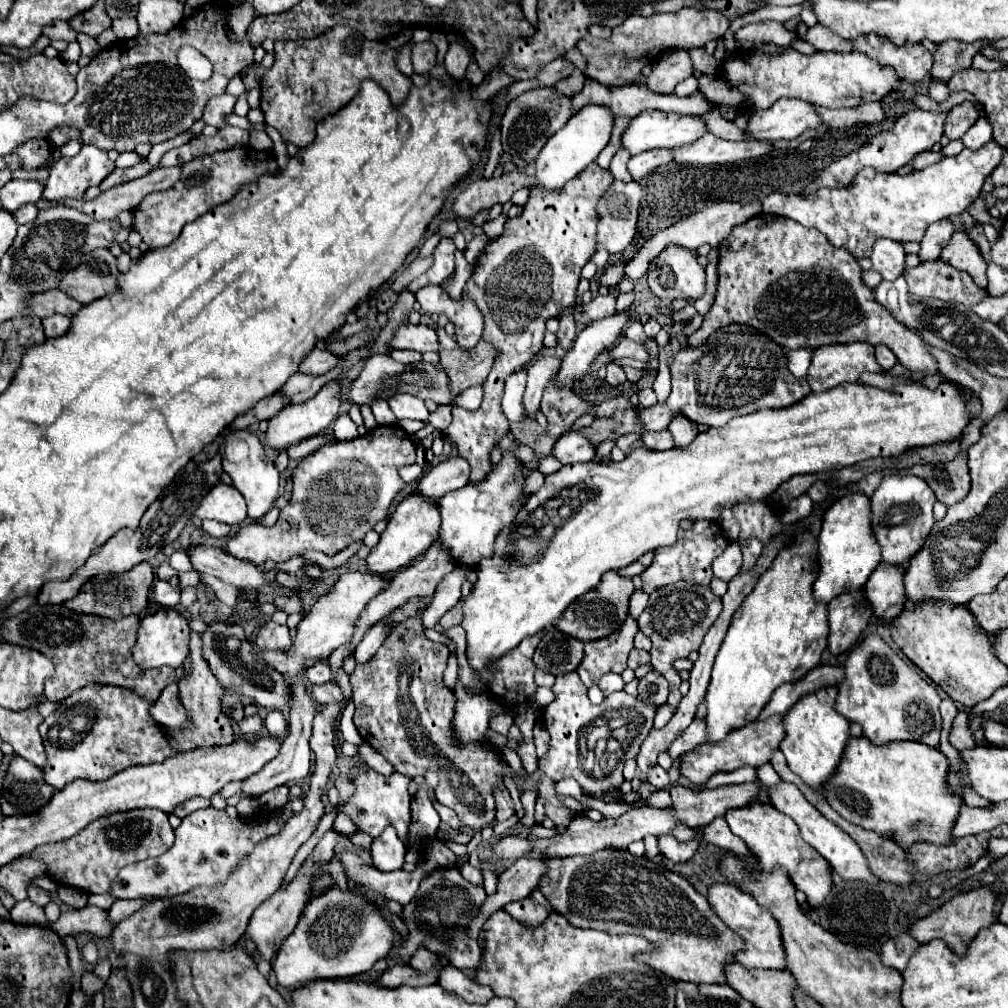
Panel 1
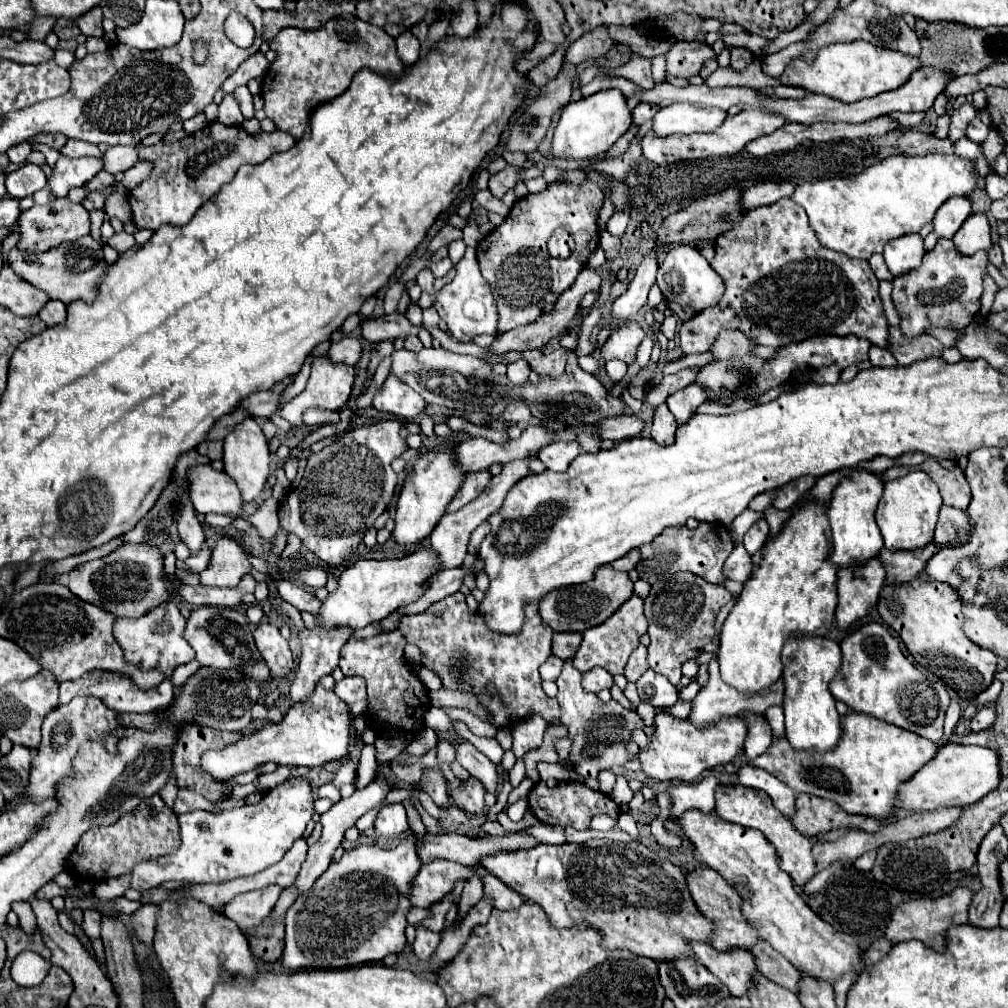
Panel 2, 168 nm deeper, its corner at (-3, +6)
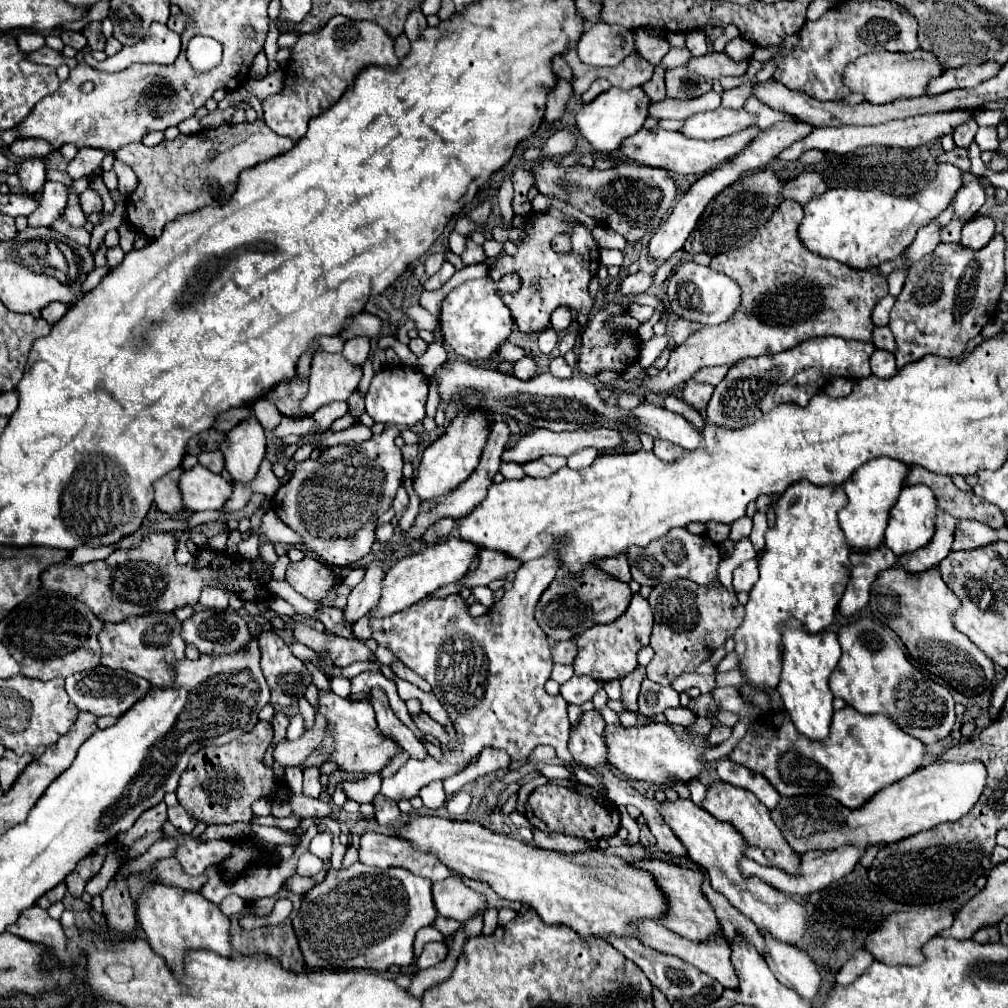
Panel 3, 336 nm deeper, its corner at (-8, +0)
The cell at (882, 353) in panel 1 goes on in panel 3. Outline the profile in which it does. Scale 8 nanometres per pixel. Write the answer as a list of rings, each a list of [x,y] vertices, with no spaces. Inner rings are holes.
[[[874,350],[872,358],[870,358],[870,366],[872,366],[872,374],[878,378],[892,378],[898,368],[896,368],[896,360],[894,354],[888,350]]]

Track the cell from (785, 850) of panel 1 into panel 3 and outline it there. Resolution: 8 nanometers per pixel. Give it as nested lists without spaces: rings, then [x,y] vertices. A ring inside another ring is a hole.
[[[726,782],[712,784],[708,788],[708,796],[704,800],[704,810],[708,810],[716,820],[728,822],[736,830],[740,830],[742,836],[748,840],[748,844],[758,846],[758,850],[756,848],[746,850],[746,856],[752,858],[754,862],[758,862],[762,866],[776,866],[776,868],[782,868],[784,872],[790,872],[790,874],[800,872],[800,854],[790,848],[790,844],[786,842],[782,832],[772,822],[770,810],[752,792],[732,786],[732,784],[726,784]],[[772,858],[774,858],[774,862],[772,862]]]

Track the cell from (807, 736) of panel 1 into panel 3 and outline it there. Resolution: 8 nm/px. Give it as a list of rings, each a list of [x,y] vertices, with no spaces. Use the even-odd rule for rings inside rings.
[[[788,620],[782,628],[782,678],[778,684],[780,698],[786,712],[790,714],[796,730],[808,740],[822,742],[830,734],[832,722],[832,692],[828,678],[840,660],[840,644],[834,632],[820,632],[818,636],[808,634],[796,620]]]

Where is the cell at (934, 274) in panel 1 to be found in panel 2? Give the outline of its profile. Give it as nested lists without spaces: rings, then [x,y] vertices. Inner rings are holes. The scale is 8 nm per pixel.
[[[937,240],[935,248],[929,250],[923,258],[923,264],[915,270],[911,270],[909,274],[895,278],[893,280],[893,304],[895,310],[901,316],[901,330],[903,336],[911,338],[911,336],[921,336],[927,332],[929,326],[941,326],[941,328],[955,328],[955,326],[967,326],[967,322],[973,320],[973,316],[979,312],[981,308],[981,292],[983,292],[983,276],[987,274],[987,252],[977,252],[973,256],[963,256],[959,254],[959,250],[953,246],[951,240]]]

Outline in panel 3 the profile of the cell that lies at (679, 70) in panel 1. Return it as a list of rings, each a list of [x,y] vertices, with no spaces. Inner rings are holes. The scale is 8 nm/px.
[[[710,52],[698,58],[690,58],[686,68],[704,78],[718,80],[722,76],[742,76],[748,68],[748,62],[734,62],[724,52]]]

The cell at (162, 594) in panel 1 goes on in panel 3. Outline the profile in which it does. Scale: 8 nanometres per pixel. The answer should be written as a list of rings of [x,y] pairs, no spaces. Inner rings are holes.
[[[204,588],[200,596],[200,604],[204,608],[214,608],[214,610],[226,610],[228,608],[228,596],[218,590],[218,588]]]

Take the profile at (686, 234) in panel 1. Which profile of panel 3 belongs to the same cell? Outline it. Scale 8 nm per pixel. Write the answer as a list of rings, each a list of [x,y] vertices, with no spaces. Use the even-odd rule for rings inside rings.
[[[804,172],[798,178],[784,182],[782,192],[780,192],[780,200],[794,200],[800,206],[806,206],[808,200],[822,194],[826,188],[828,188],[828,184],[822,180],[820,174]]]

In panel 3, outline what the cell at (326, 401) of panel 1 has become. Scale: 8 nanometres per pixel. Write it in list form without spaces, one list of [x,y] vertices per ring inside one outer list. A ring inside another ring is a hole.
[[[316,352],[312,358],[310,370],[310,390],[302,400],[302,410],[306,416],[312,416],[318,408],[336,402],[348,400],[362,378],[362,368],[348,364],[342,354]]]

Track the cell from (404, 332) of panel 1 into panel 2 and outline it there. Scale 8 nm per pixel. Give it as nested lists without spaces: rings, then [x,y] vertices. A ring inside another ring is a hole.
[[[383,314],[383,316],[371,316],[361,324],[361,336],[369,342],[383,342],[399,336],[411,336],[419,334],[421,328],[413,326],[405,316],[401,314]]]

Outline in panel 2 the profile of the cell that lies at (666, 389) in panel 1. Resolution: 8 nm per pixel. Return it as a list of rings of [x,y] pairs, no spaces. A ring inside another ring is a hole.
[[[666,403],[659,405],[655,410],[655,418],[653,418],[653,426],[651,426],[651,438],[657,444],[673,444],[673,438],[677,430],[677,422],[669,411]]]

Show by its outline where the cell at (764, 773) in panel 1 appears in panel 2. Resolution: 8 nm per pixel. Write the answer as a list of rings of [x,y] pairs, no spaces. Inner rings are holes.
[[[739,714],[739,718],[751,722],[751,736],[743,744],[743,752],[747,758],[757,758],[771,746],[771,726],[759,714]]]

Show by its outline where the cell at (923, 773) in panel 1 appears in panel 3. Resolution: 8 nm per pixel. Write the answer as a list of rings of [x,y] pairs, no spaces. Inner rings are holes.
[[[846,706],[838,712],[834,712],[830,736],[828,736],[828,740],[824,740],[824,744],[804,740],[804,736],[800,736],[800,732],[796,732],[792,720],[788,720],[786,712],[780,712],[780,714],[772,712],[772,714],[766,714],[760,718],[758,736],[746,734],[744,740],[732,750],[730,758],[736,764],[746,766],[748,770],[754,770],[754,772],[766,776],[768,782],[782,796],[818,794],[818,790],[820,790],[822,794],[836,798],[846,808],[856,810],[856,808],[864,806],[882,788],[916,772],[924,758],[924,744],[920,744],[920,740],[900,732],[900,728],[896,728],[896,724],[892,724],[892,720],[888,720],[886,716],[864,716],[864,714],[856,712],[854,708]]]

